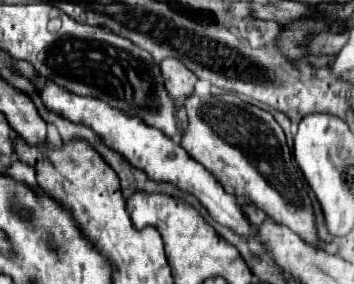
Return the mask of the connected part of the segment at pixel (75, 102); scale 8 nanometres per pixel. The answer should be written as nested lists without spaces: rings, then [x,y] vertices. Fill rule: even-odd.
[[[49,83],[47,87],[41,89],[41,99],[45,101],[45,105],[51,111],[67,117],[73,123],[83,123],[83,125],[91,127],[93,131],[97,131],[103,137],[107,147],[111,147],[113,151],[117,151],[125,159],[129,159],[129,163],[133,167],[147,171],[147,175],[151,179],[155,179],[155,181],[171,181],[179,189],[193,193],[217,223],[227,225],[235,233],[241,233],[241,235],[255,235],[253,225],[247,221],[247,217],[243,215],[241,207],[237,205],[235,195],[227,193],[221,187],[221,183],[217,183],[217,179],[213,179],[213,175],[209,175],[209,171],[205,171],[205,167],[201,167],[201,163],[193,161],[191,155],[177,141],[165,137],[159,129],[149,127],[149,125],[141,123],[141,119],[129,117],[129,115],[109,107],[107,103],[99,101],[99,99],[73,95],[67,89],[63,89],[63,87],[55,85],[55,83]]]

